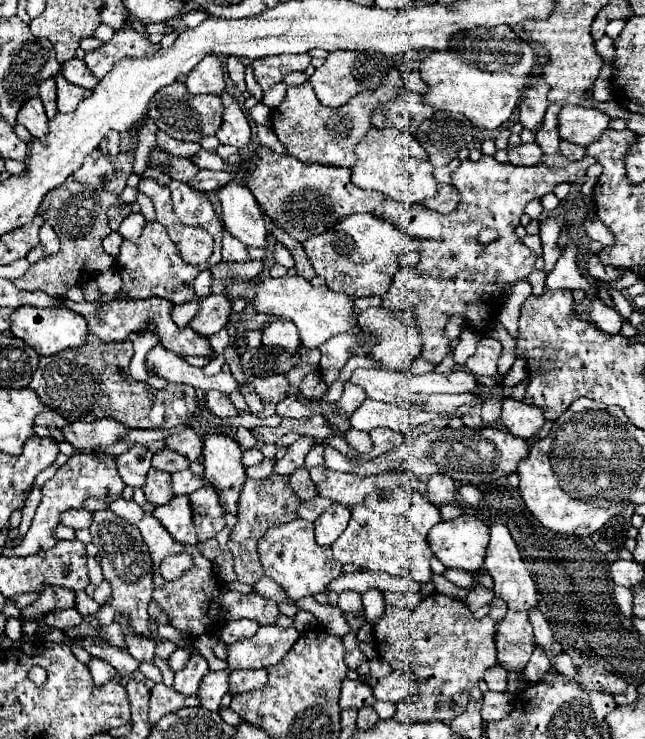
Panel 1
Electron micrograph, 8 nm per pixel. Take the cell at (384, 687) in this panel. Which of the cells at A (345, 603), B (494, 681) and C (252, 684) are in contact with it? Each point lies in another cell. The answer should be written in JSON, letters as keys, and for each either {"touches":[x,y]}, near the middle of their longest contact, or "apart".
{"A":"apart","B":"apart","C":"apart"}

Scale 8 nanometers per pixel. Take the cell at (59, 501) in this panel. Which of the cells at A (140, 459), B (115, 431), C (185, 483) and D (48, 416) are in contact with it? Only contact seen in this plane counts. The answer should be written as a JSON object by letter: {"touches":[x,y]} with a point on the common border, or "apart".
{"A":{"touches":[118,472]},"B":{"touches":[83,451]},"C":"apart","D":"apart"}

